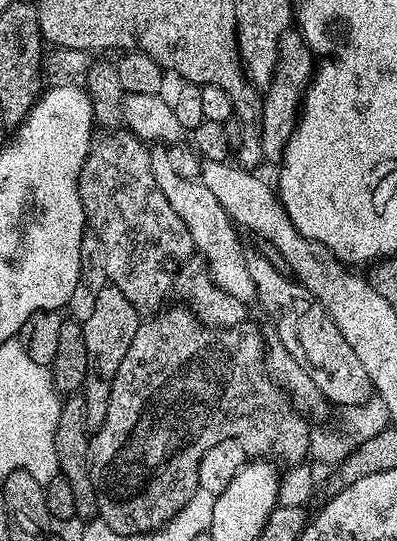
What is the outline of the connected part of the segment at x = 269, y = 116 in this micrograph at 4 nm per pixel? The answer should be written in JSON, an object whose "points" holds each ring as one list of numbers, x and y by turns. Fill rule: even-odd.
{"points":[[300,30,285,31,278,46,277,60,274,63,273,78,269,81,262,103,261,140,266,162,280,162,284,158,285,147,296,127,296,120,303,101,303,94,313,77,315,56,305,43]]}

